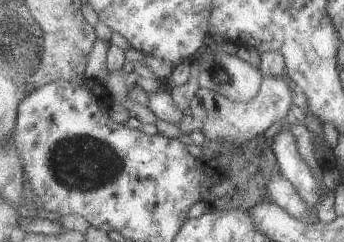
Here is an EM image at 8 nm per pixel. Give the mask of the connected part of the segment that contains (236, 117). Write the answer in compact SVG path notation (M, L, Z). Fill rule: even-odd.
M266 76L260 94L254 100L234 102L228 96L203 86L192 100L190 110L196 126L202 130L206 139L220 140L222 138L222 140L232 142L234 146L242 148L250 140L264 136L274 124L286 121L294 104L295 90L289 80L278 78L278 76Z

